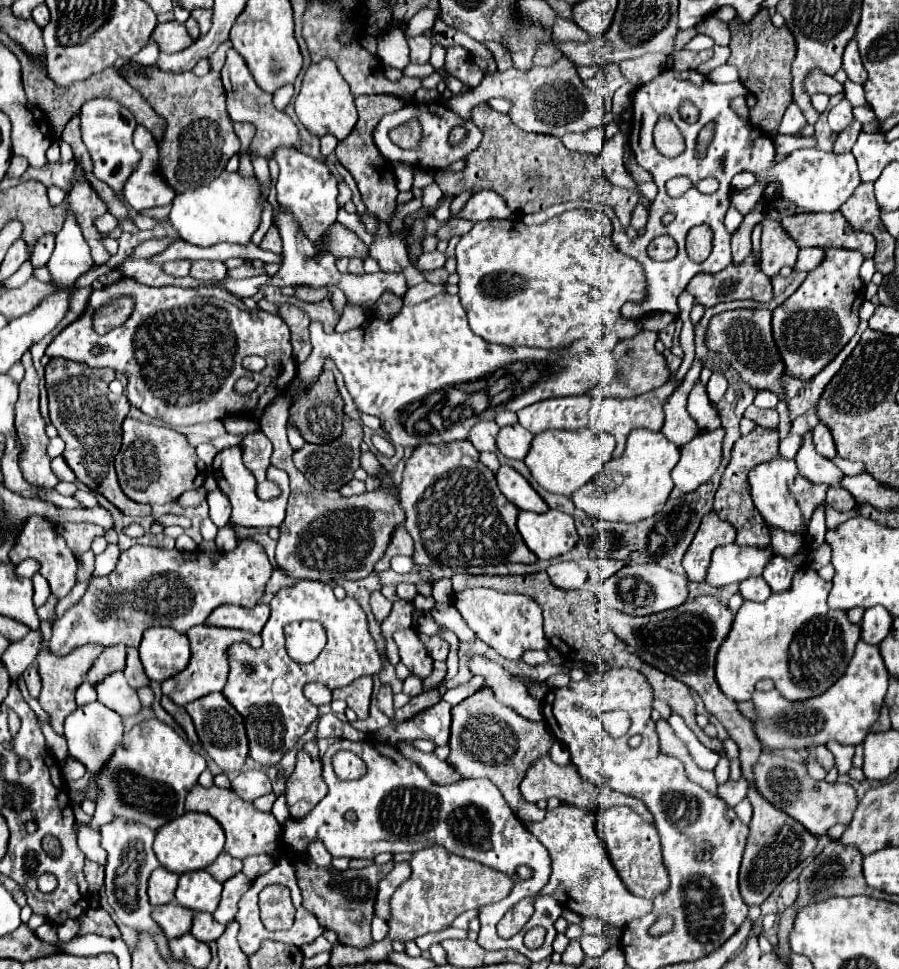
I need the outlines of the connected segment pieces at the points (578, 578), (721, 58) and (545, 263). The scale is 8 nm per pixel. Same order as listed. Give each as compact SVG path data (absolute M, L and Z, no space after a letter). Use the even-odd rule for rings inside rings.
M577 562L551 564L547 568L547 574L549 574L553 586L557 586L561 590L579 590L587 580L587 574L577 566Z
M715 44L715 46L713 46L713 50L715 50L713 58L711 58L709 62L705 62L703 66L699 66L699 68L697 68L699 72L709 74L711 70L715 70L717 66L723 66L723 64L727 62L727 58L729 58L729 46L719 46L719 44Z
M571 210L571 212L563 212L557 218L551 218L549 222L541 224L541 226L523 226L515 220L483 220L483 222L475 222L475 226L461 236L455 256L457 256L457 274L459 274L459 298L463 308L467 310L469 316L469 326L471 330L481 336L485 342L489 344L501 344L501 346L531 346L531 348L551 348L551 350L561 350L571 346L575 340L581 338L601 338L607 332L613 330L615 322L621 318L621 306L627 300L641 300L643 298L643 270L641 266L633 260L627 258L625 254L621 254L613 242L611 242L611 220L597 210Z

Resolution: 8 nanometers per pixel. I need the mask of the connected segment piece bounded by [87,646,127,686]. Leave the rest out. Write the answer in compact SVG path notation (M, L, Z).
M125 646L105 648L103 654L95 660L93 668L87 672L87 682L91 682L91 686L97 686L109 674L125 670L125 658L127 658L127 648Z

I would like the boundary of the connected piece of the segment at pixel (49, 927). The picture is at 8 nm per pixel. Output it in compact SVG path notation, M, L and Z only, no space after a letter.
M46 922L35 930L35 934L45 942L57 943L59 941L57 937L57 927L58 926L56 924Z

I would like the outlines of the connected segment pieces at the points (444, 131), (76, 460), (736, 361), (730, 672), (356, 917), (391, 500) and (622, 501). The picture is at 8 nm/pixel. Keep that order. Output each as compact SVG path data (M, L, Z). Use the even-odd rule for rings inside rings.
M409 102L405 104L401 110L397 112L391 112L387 116L381 118L381 122L375 126L375 132L373 132L373 140L375 140L375 146L379 148L381 156L387 158L389 162L407 162L411 166L420 166L425 169L445 169L448 168L452 163L461 160L463 156L467 156L469 152L477 150L481 140L483 140L483 132L473 124L473 120L465 120L461 118L459 114L455 114L453 110L449 110L445 104L441 102L427 102L427 104L419 104L419 102ZM417 118L419 124L421 124L421 130L423 130L423 142L417 150L403 150L399 146L395 146L389 138L389 132L401 124L407 124L409 120ZM453 126L465 126L469 130L469 138L463 142L463 144L457 144L457 146L449 146L447 144L447 136L449 136L449 130Z
M61 358L49 360L49 364L45 366L45 382L49 394L51 424L65 440L63 458L67 460L79 482L103 494L127 516L149 516L151 506L131 502L131 498L123 494L117 482L113 460L121 446L121 422L129 412L129 400L125 396L115 396L109 390L109 382L113 378L115 370L111 368L93 370L79 362L67 362Z
M731 310L713 316L705 332L705 346L727 360L749 386L757 390L771 390L779 396L779 400L787 400L781 380L785 376L785 364L773 340L769 310Z
M805 564L795 570L791 588L785 592L771 594L765 602L749 602L745 600L739 612L735 614L731 632L723 640L719 652L717 652L717 682L723 694L727 694L731 700L751 700L753 688L757 680L771 678L775 682L775 688L795 700L795 698L813 698L815 694L821 694L831 684L837 682L837 678L845 672L855 644L861 638L861 630L857 624L851 624L847 620L847 614L843 610L831 610L827 606L827 594L831 590L831 584L825 582L815 570L807 568Z
M309 858L297 860L297 880L303 894L303 908L317 916L319 924L327 930L333 930L339 936L339 942L353 948L367 948L373 944L371 938L371 918L373 918L373 902L379 880L383 880L395 866L395 860L387 864L371 864L361 870L343 870L335 878L327 874L327 870L319 870L311 866Z
M283 394L283 398L273 402L273 406L267 406L263 418L259 418L261 432L271 440L275 448L271 464L289 472L291 478L291 496L287 504L287 516L279 526L275 558L283 570L297 578L321 582L333 582L337 578L361 580L373 572L375 562L385 554L395 528L405 522L405 510L399 504L399 496L391 494L385 486L351 498L331 490L313 488L291 460L293 448L289 446L285 432L289 406L291 396Z
M633 430L627 438L627 448L621 458L609 460L603 472L579 488L571 500L573 504L597 520L609 522L639 522L651 518L655 512L663 510L671 490L671 470L679 462L679 448L669 442L661 432Z

